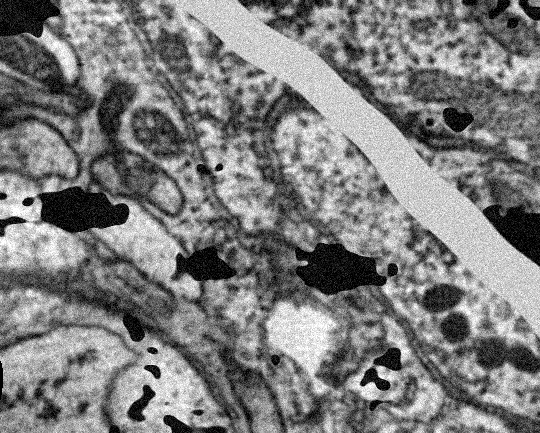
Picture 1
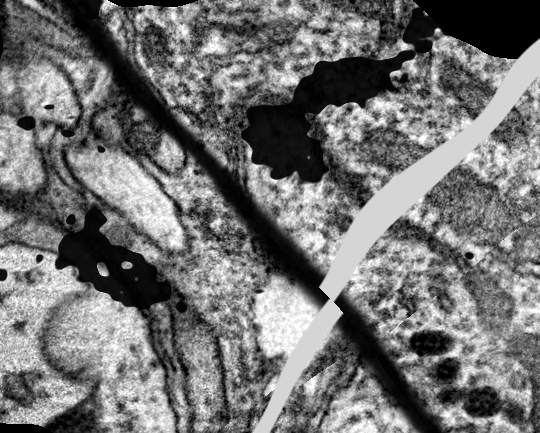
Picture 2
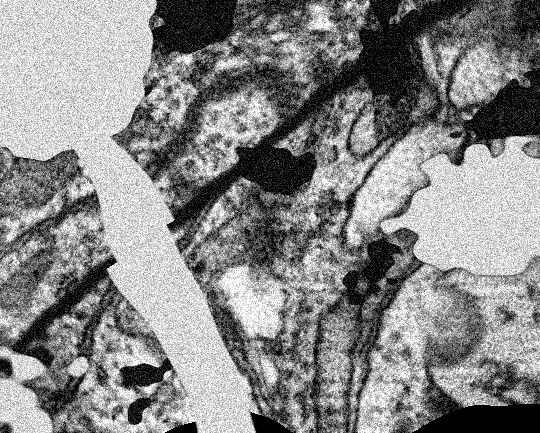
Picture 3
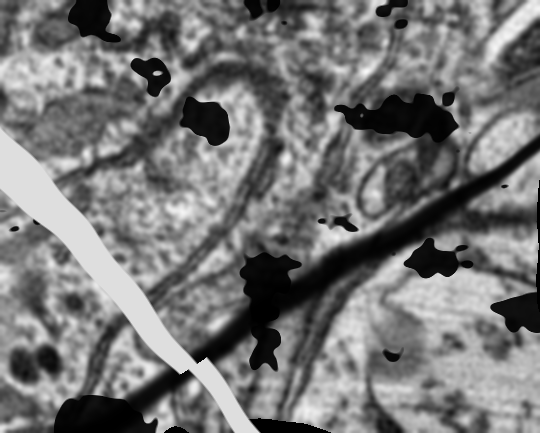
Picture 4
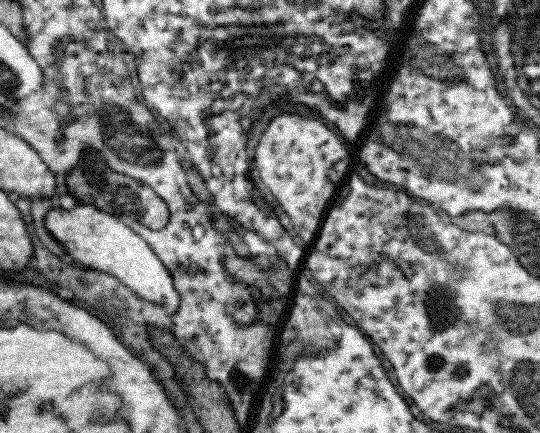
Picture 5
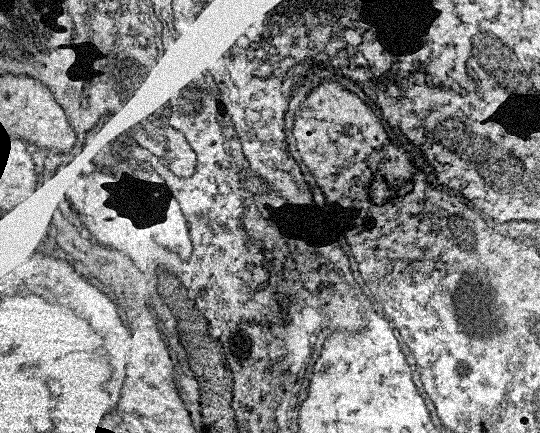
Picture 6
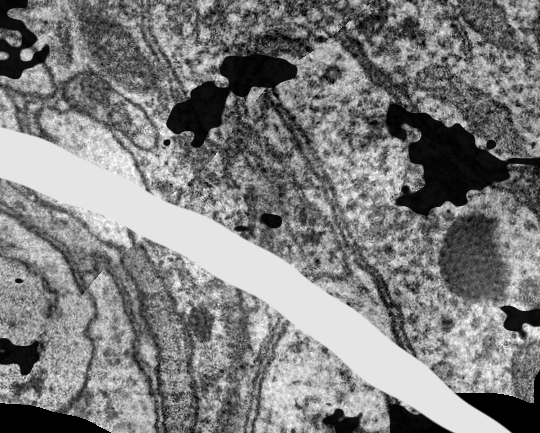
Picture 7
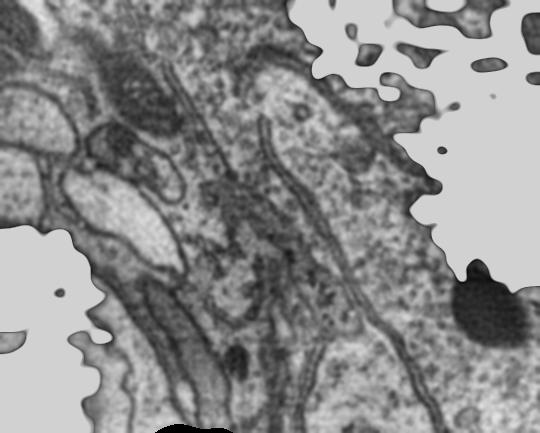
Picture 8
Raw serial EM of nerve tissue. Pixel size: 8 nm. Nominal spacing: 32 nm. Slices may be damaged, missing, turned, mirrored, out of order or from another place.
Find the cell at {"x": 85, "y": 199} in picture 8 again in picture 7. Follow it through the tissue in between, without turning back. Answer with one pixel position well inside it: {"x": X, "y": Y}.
{"x": 83, "y": 142}

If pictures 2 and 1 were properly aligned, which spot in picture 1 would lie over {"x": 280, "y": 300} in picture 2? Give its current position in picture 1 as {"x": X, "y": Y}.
{"x": 289, "y": 324}

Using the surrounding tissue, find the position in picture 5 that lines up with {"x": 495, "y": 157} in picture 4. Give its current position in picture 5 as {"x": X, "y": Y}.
{"x": 26, "y": 183}

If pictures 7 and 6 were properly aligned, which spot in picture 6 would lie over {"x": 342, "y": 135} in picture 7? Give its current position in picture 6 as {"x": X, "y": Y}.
{"x": 361, "y": 191}

